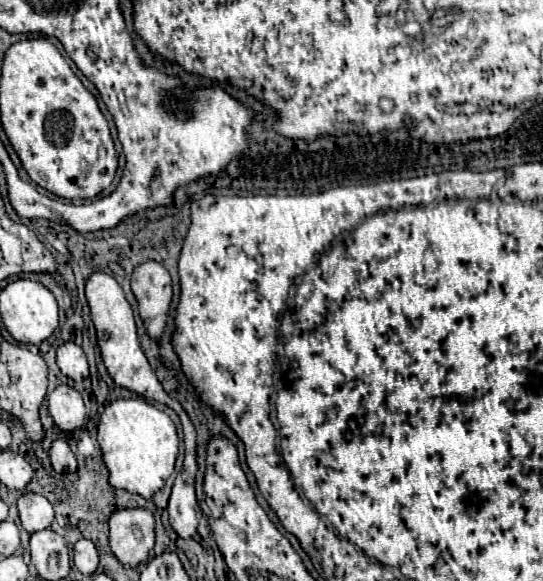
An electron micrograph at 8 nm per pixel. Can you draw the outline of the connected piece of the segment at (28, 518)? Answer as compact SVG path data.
M33 492L23 494L17 500L17 510L19 510L21 526L29 534L39 532L39 530L47 530L53 522L53 506L41 494L33 494Z

